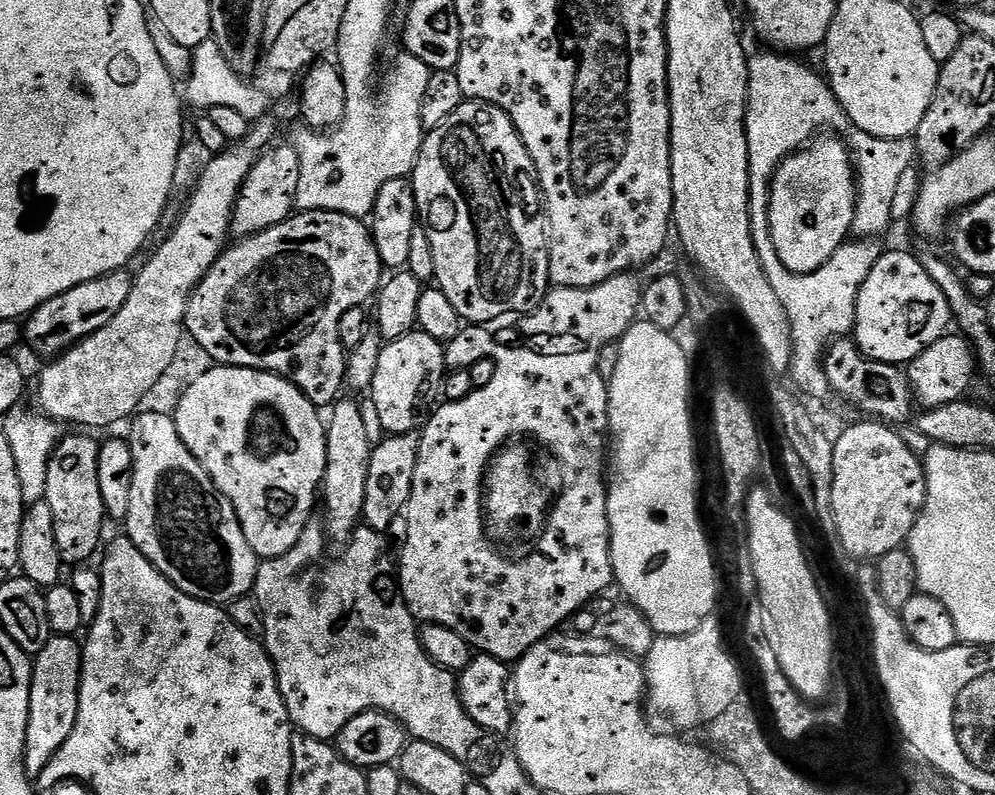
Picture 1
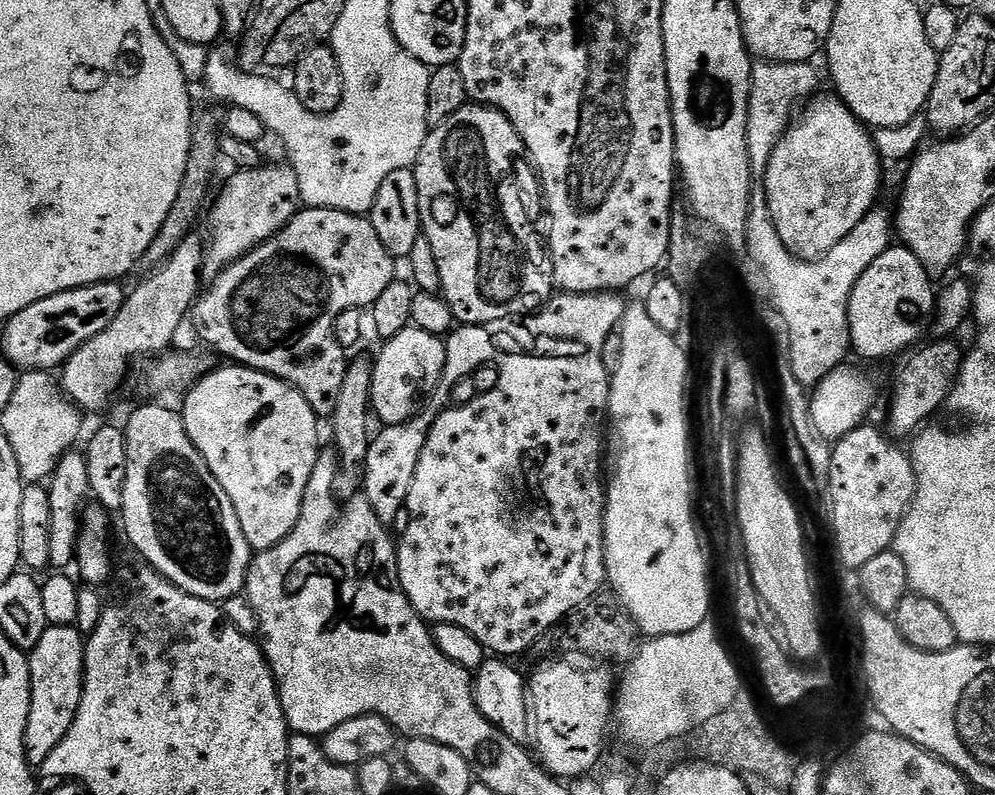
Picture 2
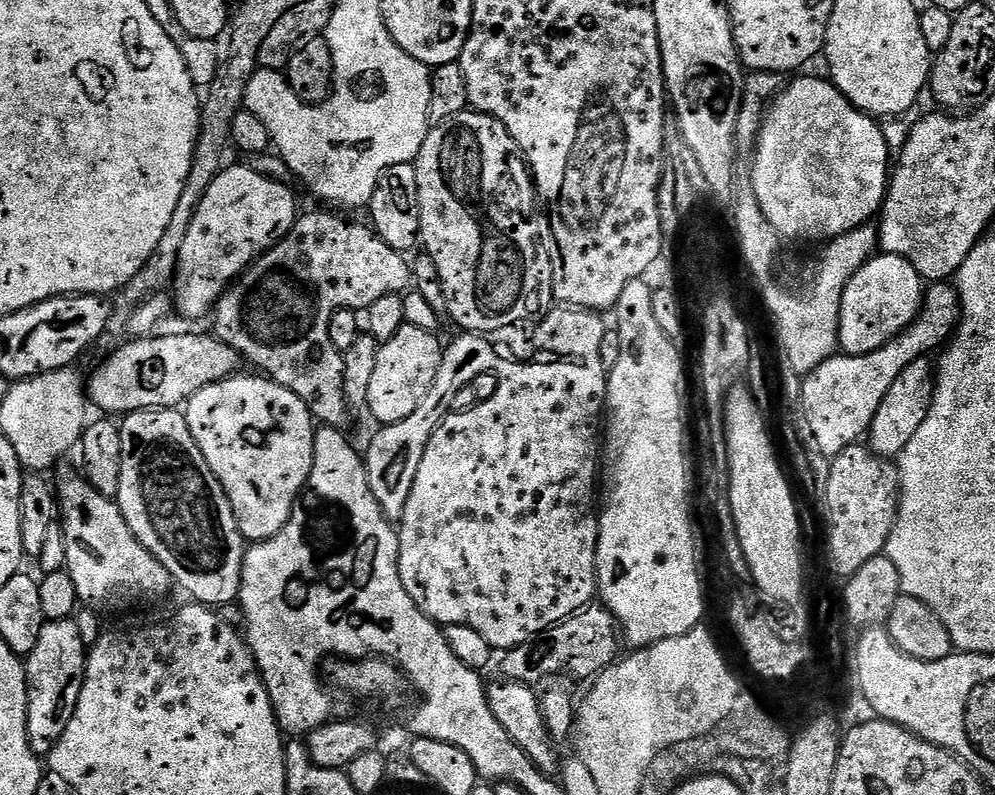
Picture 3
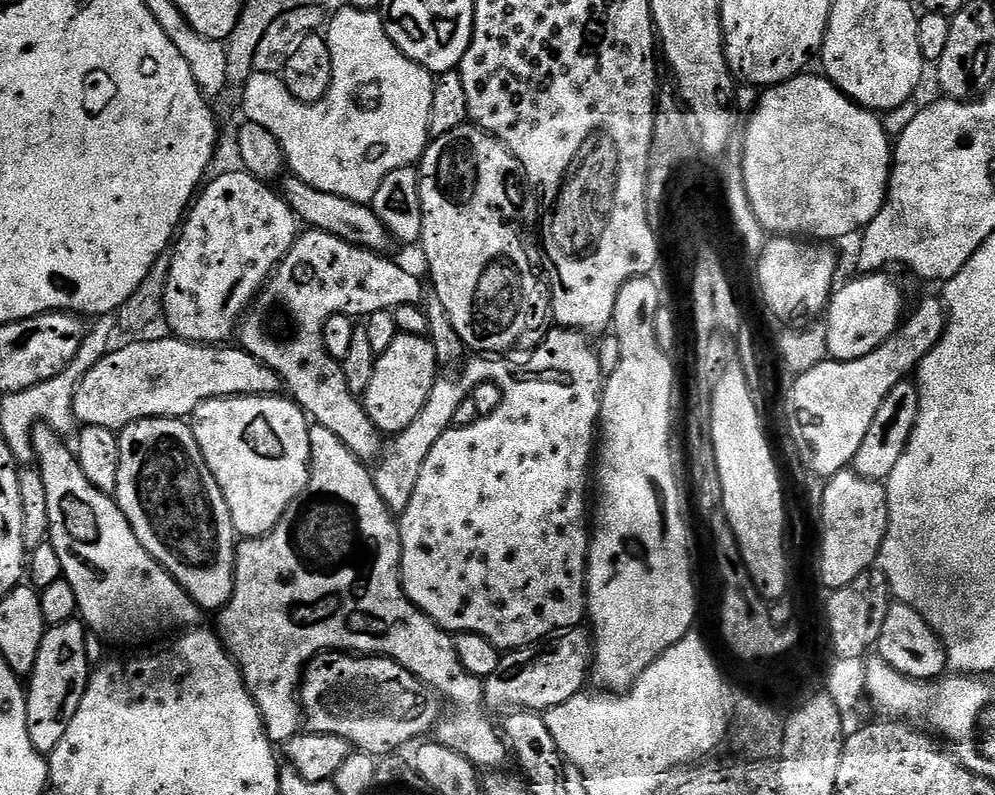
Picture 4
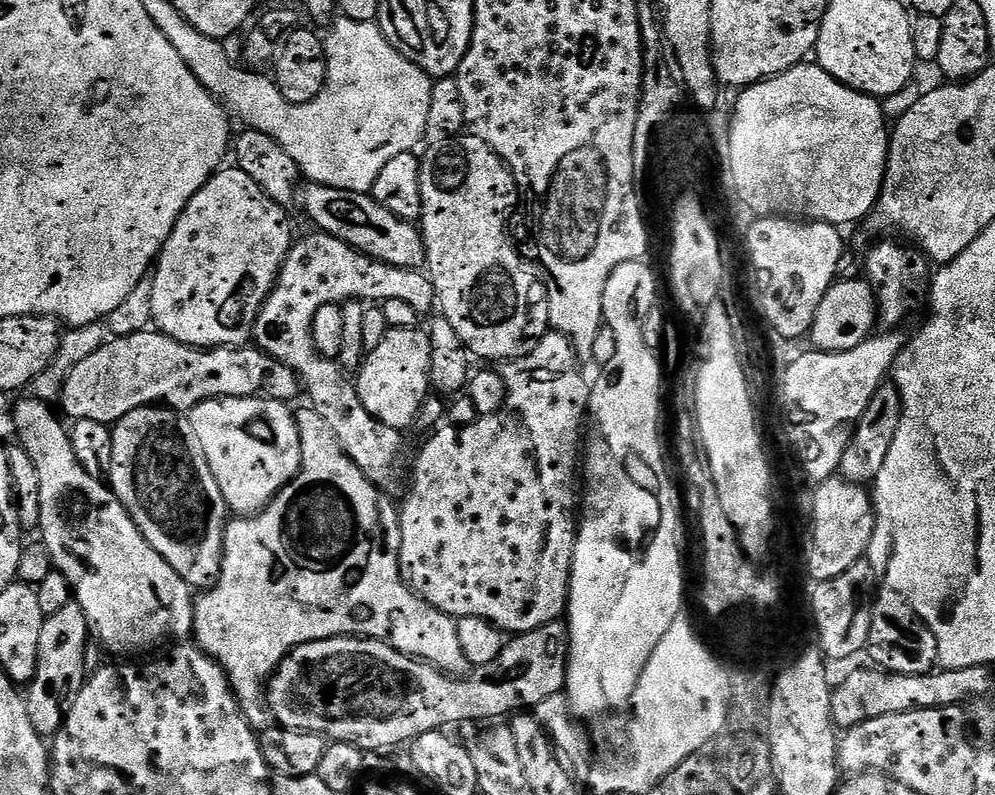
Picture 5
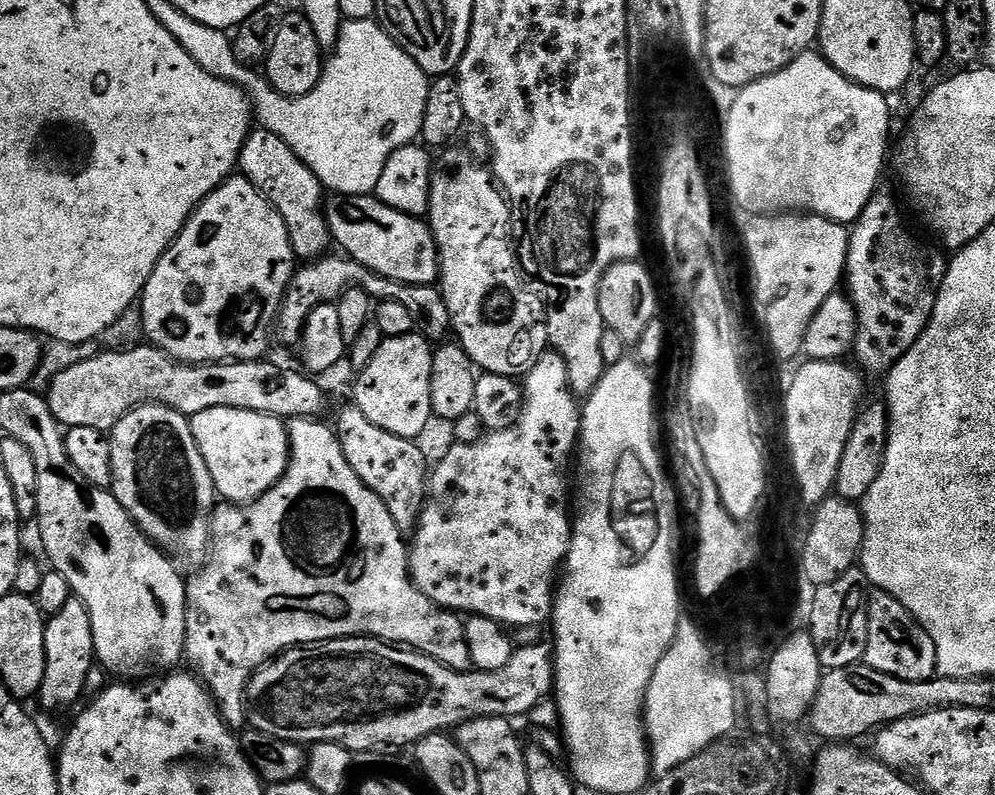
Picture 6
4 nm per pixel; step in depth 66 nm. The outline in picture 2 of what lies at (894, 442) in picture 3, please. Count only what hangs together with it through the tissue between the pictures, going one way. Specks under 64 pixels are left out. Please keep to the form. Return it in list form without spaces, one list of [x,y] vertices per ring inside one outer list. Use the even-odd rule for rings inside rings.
[[[948,338],[937,339],[933,343],[926,348],[921,347],[913,351],[907,357],[909,360],[905,362],[904,369],[896,376],[896,385],[892,388],[892,405],[888,408],[889,429],[887,428],[893,437],[908,435],[911,437],[919,433],[922,426],[931,421],[928,419],[940,407],[943,409],[947,405],[948,395],[952,393],[952,385],[956,377],[960,375],[962,351],[960,352],[959,346],[951,344],[954,342]]]

